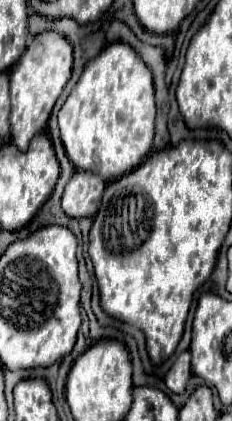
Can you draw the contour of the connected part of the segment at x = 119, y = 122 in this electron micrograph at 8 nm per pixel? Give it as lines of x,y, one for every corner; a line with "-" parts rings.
113,41
83,67
77,85
59,111
59,129
71,163
83,171
95,171
107,181
133,171
147,157
155,133
155,89
151,69
137,57
131,45
123,41

